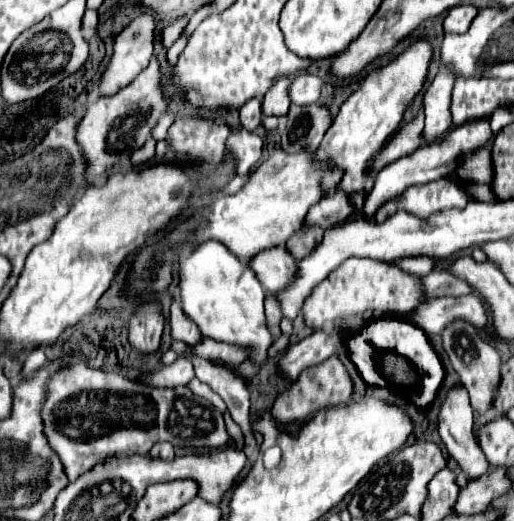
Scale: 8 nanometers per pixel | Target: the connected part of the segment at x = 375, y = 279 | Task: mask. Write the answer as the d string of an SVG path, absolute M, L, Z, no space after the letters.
M349 258L337 270L333 270L321 284L313 288L313 292L305 298L301 314L305 326L309 326L311 330L321 330L325 322L365 314L369 310L371 312L395 310L401 314L409 314L423 300L425 298L421 292L421 282L417 276L401 272L399 268L385 264L381 260Z

